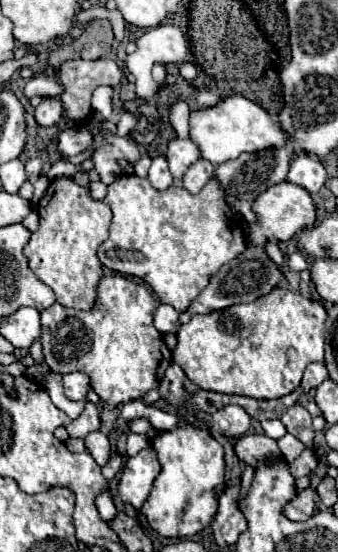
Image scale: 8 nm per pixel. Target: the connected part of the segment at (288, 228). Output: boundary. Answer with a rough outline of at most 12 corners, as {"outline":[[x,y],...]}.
{"outline":[[289,181],[253,203],[245,237],[289,241],[315,223],[313,197]]}

